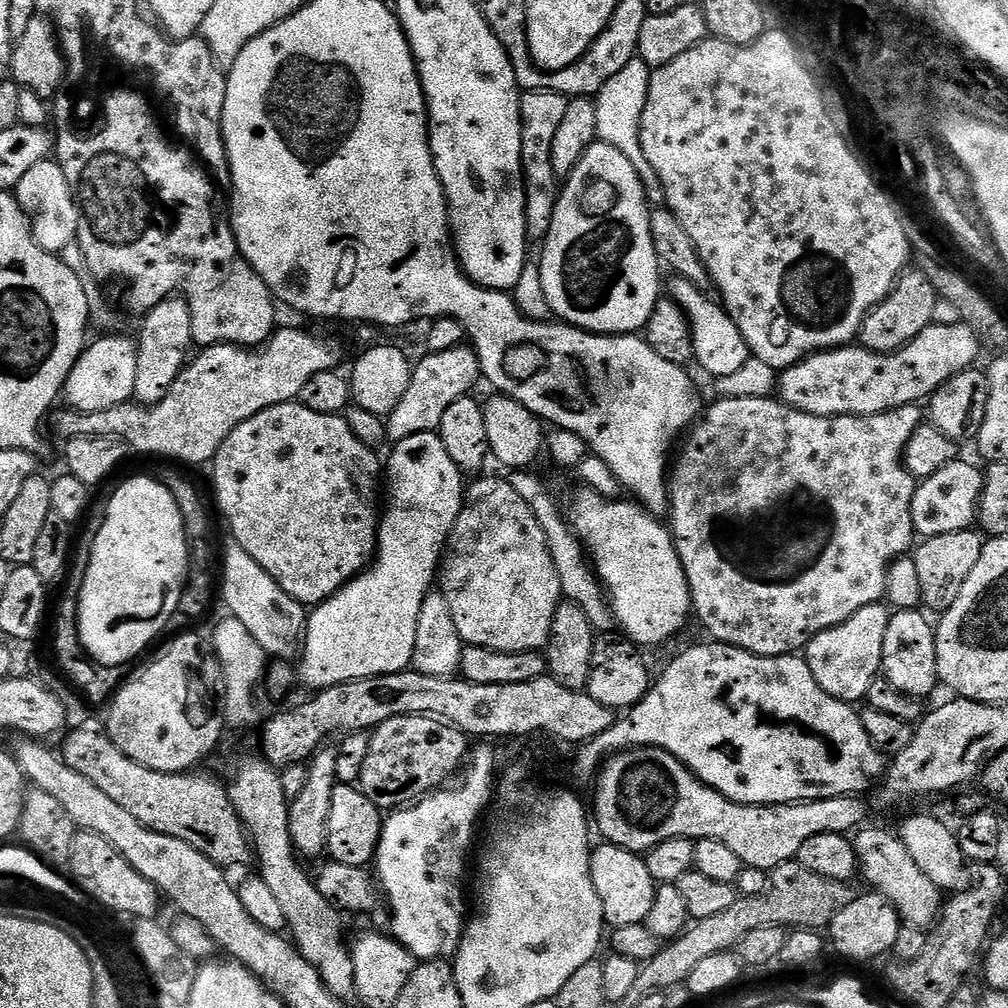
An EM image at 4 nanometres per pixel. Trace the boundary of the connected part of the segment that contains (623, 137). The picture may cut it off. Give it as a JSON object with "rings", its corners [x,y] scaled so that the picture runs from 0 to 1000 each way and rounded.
{"rings":[[[634,58],[627,60],[589,97],[591,108],[593,109],[593,129],[592,136],[598,142],[609,145],[616,153],[621,153],[625,157],[625,165],[633,169],[633,177],[639,175],[639,167],[643,167],[645,161],[641,161],[641,153],[637,149],[635,140],[635,126],[637,125],[637,113],[641,109],[641,97],[645,93],[645,77],[648,68],[644,67],[641,62]]]}

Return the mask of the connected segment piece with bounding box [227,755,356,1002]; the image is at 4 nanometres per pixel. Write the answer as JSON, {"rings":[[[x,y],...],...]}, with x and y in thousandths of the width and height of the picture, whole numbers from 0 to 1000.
{"rings":[[[242,750],[230,766],[230,778],[225,779],[226,791],[242,817],[246,832],[252,842],[252,853],[258,861],[256,868],[272,887],[272,892],[280,898],[284,906],[285,924],[294,941],[315,962],[318,974],[327,986],[337,993],[344,993],[353,983],[351,978],[351,954],[346,938],[341,937],[341,917],[339,907],[319,887],[315,887],[311,870],[302,866],[297,857],[296,846],[288,831],[288,812],[285,788],[280,784],[278,766],[265,754],[254,750]]]}

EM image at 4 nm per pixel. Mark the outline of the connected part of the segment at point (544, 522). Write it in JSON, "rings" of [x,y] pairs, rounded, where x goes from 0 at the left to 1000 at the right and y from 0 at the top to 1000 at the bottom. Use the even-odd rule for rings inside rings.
{"rings":[[[512,466],[507,469],[506,475],[510,486],[518,490],[518,494],[524,499],[528,508],[534,514],[538,526],[544,535],[544,545],[550,554],[550,562],[556,570],[556,586],[566,598],[574,601],[581,609],[581,613],[587,619],[588,624],[595,625],[602,619],[608,618],[607,608],[601,594],[601,588],[591,573],[591,568],[581,559],[581,549],[574,536],[571,535],[566,524],[561,522],[562,517],[557,505],[548,498],[548,492],[540,485],[540,480],[534,473],[528,472],[524,476],[525,469],[520,466]],[[555,524],[558,524],[555,528]]]}

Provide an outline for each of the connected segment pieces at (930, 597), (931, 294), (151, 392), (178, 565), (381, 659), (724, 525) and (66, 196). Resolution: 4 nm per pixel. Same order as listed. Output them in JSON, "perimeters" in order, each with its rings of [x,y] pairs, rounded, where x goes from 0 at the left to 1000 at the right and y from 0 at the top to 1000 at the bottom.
{"perimeters":[[[[955,524],[946,526],[946,530],[916,533],[908,541],[904,555],[911,565],[913,598],[922,608],[936,609],[942,605],[942,601],[946,601],[950,588],[954,586],[954,580],[958,578],[958,573],[962,573],[962,565],[966,565],[970,554],[974,554],[977,539],[977,533],[971,527]]],[[[912,268],[898,269],[883,288],[881,295],[859,312],[853,324],[852,344],[864,349],[890,349],[926,321],[930,297],[927,284],[923,276],[919,276],[919,272]]],[[[168,296],[157,304],[142,311],[143,322],[139,325],[139,337],[135,341],[137,371],[133,375],[134,400],[150,403],[165,395],[167,384],[177,375],[188,356],[190,339],[190,320],[187,299],[182,296]]],[[[131,472],[124,480],[119,480],[115,484],[115,489],[107,496],[107,505],[103,508],[103,517],[99,520],[99,525],[95,528],[95,533],[91,536],[91,549],[87,552],[87,561],[83,563],[83,576],[79,579],[77,586],[77,602],[75,613],[79,620],[79,636],[87,650],[97,659],[103,659],[112,665],[118,664],[118,659],[127,659],[134,651],[139,651],[155,634],[159,631],[159,626],[171,615],[171,610],[179,607],[179,594],[183,588],[183,579],[187,575],[187,565],[188,563],[188,549],[187,546],[187,535],[183,529],[183,511],[181,506],[177,506],[177,498],[173,498],[173,490],[165,481],[159,479],[158,475],[147,472]]],[[[420,429],[392,438],[390,444],[393,445],[389,453],[383,456],[385,504],[383,500],[377,514],[373,551],[368,561],[340,579],[327,594],[313,600],[305,612],[296,656],[298,675],[309,685],[335,681],[364,671],[386,671],[400,667],[408,660],[419,597],[430,586],[444,532],[454,510],[460,505],[461,469],[457,468],[450,454],[442,450],[442,442],[438,442],[433,429]]],[[[760,393],[710,395],[701,405],[702,402],[686,422],[682,430],[683,438],[681,433],[675,453],[672,456],[670,453],[666,461],[665,479],[662,481],[662,507],[667,508],[665,532],[671,541],[675,561],[679,563],[679,572],[683,575],[687,607],[709,638],[723,639],[753,651],[785,651],[797,645],[802,636],[815,625],[823,625],[839,617],[839,613],[851,609],[855,601],[874,598],[879,591],[881,564],[888,556],[902,551],[907,540],[905,495],[911,477],[897,464],[897,443],[903,438],[907,427],[913,425],[914,406],[908,401],[900,401],[866,413],[809,413],[788,407],[772,395]]],[[[49,157],[34,165],[22,177],[22,181],[18,181],[14,193],[32,222],[32,237],[42,244],[42,248],[59,252],[74,239],[81,211],[71,194],[69,181],[65,181],[65,173],[62,173],[62,165],[55,158]]]]}

